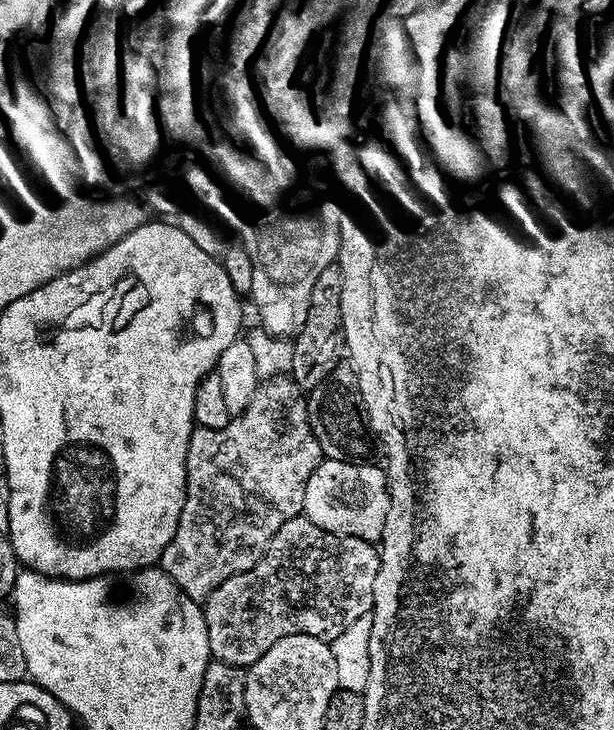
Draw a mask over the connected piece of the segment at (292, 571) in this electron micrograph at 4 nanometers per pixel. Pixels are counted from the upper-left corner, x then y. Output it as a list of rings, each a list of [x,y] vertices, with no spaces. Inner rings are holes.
[[[320,529],[316,540],[312,540],[306,546],[274,546],[274,542],[268,543],[267,550],[264,551],[264,557],[255,564],[250,570],[246,570],[237,576],[226,578],[209,594],[208,599],[203,601],[204,621],[208,627],[208,650],[213,660],[221,660],[227,664],[234,664],[237,668],[247,669],[248,665],[258,662],[266,650],[270,650],[279,639],[286,638],[287,635],[312,635],[314,638],[331,642],[338,638],[348,626],[358,621],[358,618],[371,612],[372,599],[374,598],[374,578],[378,578],[378,566],[380,565],[380,553],[375,543],[368,543],[362,538],[339,536],[338,533],[330,533],[322,530],[322,540],[320,540]]]

